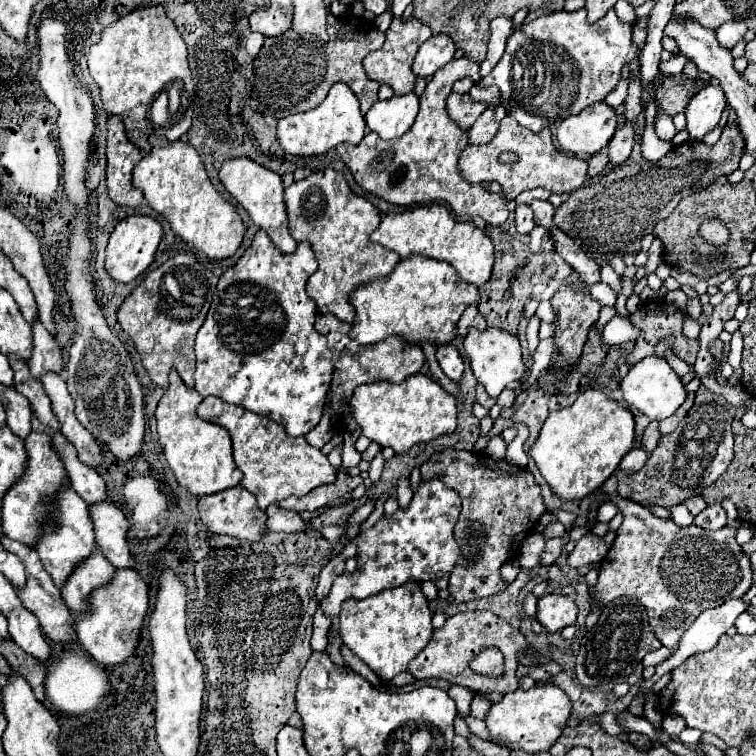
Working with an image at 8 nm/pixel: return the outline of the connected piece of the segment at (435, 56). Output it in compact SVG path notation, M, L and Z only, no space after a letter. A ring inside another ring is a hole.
M432 35L428 41L422 43L420 51L416 53L412 71L416 77L430 79L440 67L454 59L454 53L454 41L448 35Z

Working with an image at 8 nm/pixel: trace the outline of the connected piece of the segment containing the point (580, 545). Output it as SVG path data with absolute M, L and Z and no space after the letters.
M588 533L576 543L574 551L568 555L568 565L574 567L574 569L580 569L584 565L602 561L606 557L606 553L608 553L608 547L604 545L602 537Z

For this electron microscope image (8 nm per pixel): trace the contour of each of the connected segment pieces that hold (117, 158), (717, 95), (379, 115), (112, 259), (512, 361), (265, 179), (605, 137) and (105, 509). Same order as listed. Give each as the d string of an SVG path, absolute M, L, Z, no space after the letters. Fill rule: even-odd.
M110 117L106 137L106 185L108 197L120 207L138 207L142 203L142 191L132 185L132 169L142 157L142 151L128 141L122 119Z
M706 85L698 91L686 107L686 131L690 133L690 141L702 141L704 135L718 125L726 105L728 103L720 87Z
M408 93L408 95L394 95L392 99L388 101L378 101L370 107L370 111L366 113L366 125L370 131L378 133L382 139L394 139L394 137L402 137L414 123L418 115L418 97L414 93Z
M132 215L132 217L122 219L114 227L114 231L110 233L110 241L106 245L104 267L106 267L108 275L114 281L118 281L118 283L130 283L130 281L134 281L154 261L154 253L158 249L160 239L162 239L162 227L160 227L160 223L156 219L144 217L144 215Z
M468 329L468 335L464 337L464 351L470 357L470 367L476 379L486 387L486 391L492 397L498 397L510 381L518 381L524 375L526 367L522 361L518 337L504 333L504 329L486 329L486 331Z
M238 157L238 159L228 159L224 161L222 169L220 169L220 181L224 185L224 189L248 211L250 219L258 225L258 229L264 229L268 233L268 237L272 239L274 247L288 255L296 251L296 241L288 235L288 219L286 219L286 207L284 207L284 187L282 187L282 179L260 167L256 161L246 159L246 157Z
M598 101L596 105L590 105L588 109L582 109L578 115L572 115L564 119L558 125L558 145L566 153L574 155L594 155L602 151L610 137L614 135L618 125L618 117L612 107L608 107L604 101Z
M102 501L90 505L90 517L102 555L114 567L134 567L132 555L126 545L126 531L130 525L124 513L114 503Z

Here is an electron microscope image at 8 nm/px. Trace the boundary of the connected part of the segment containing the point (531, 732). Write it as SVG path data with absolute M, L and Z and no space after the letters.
M544 683L528 691L516 689L512 693L506 693L498 703L492 703L492 707L484 717L484 723L498 745L536 753L536 751L548 751L554 745L554 741L560 737L570 717L570 709L572 705L568 695L552 683Z

